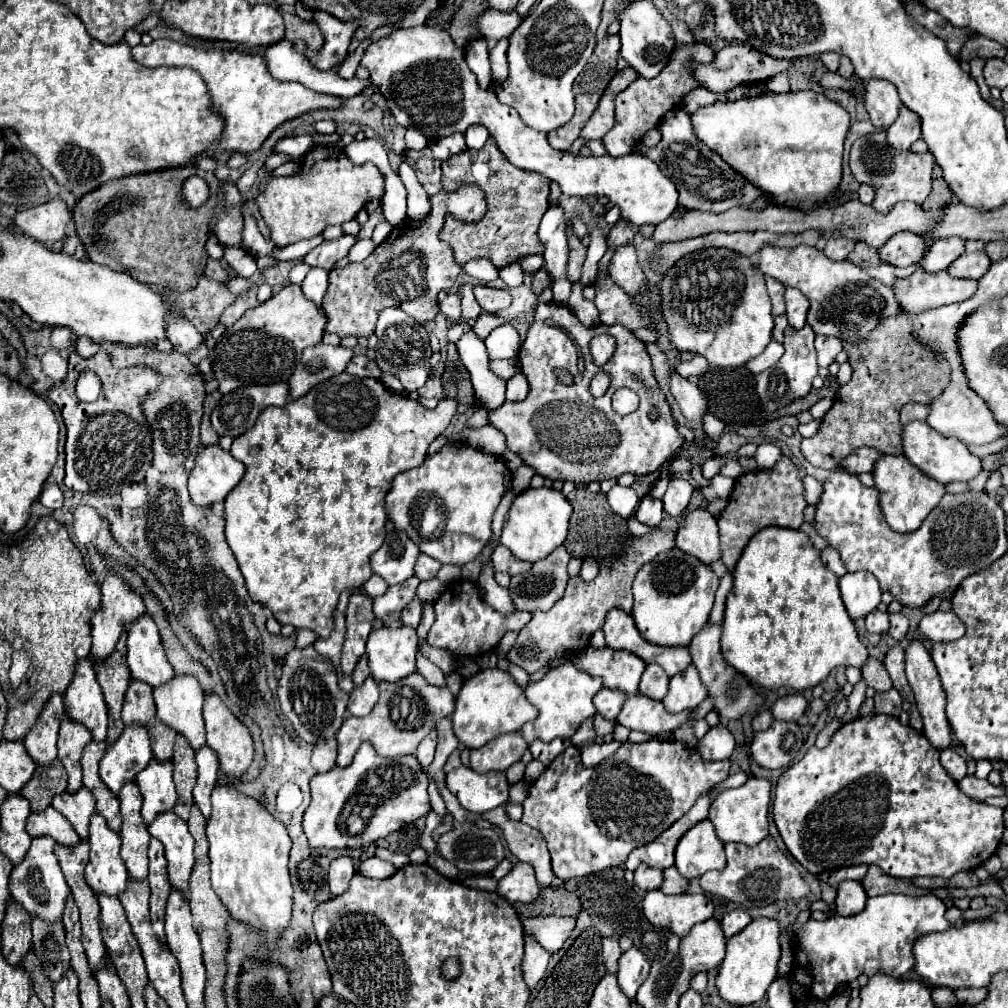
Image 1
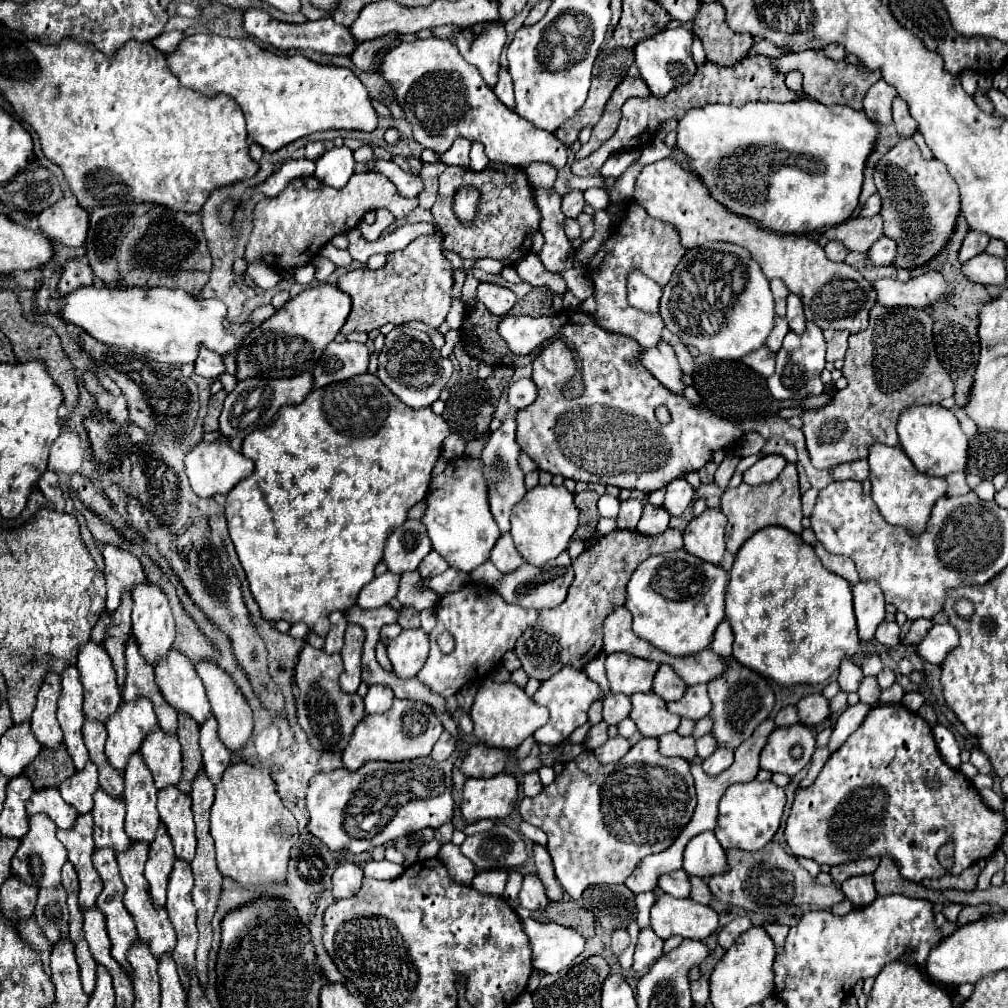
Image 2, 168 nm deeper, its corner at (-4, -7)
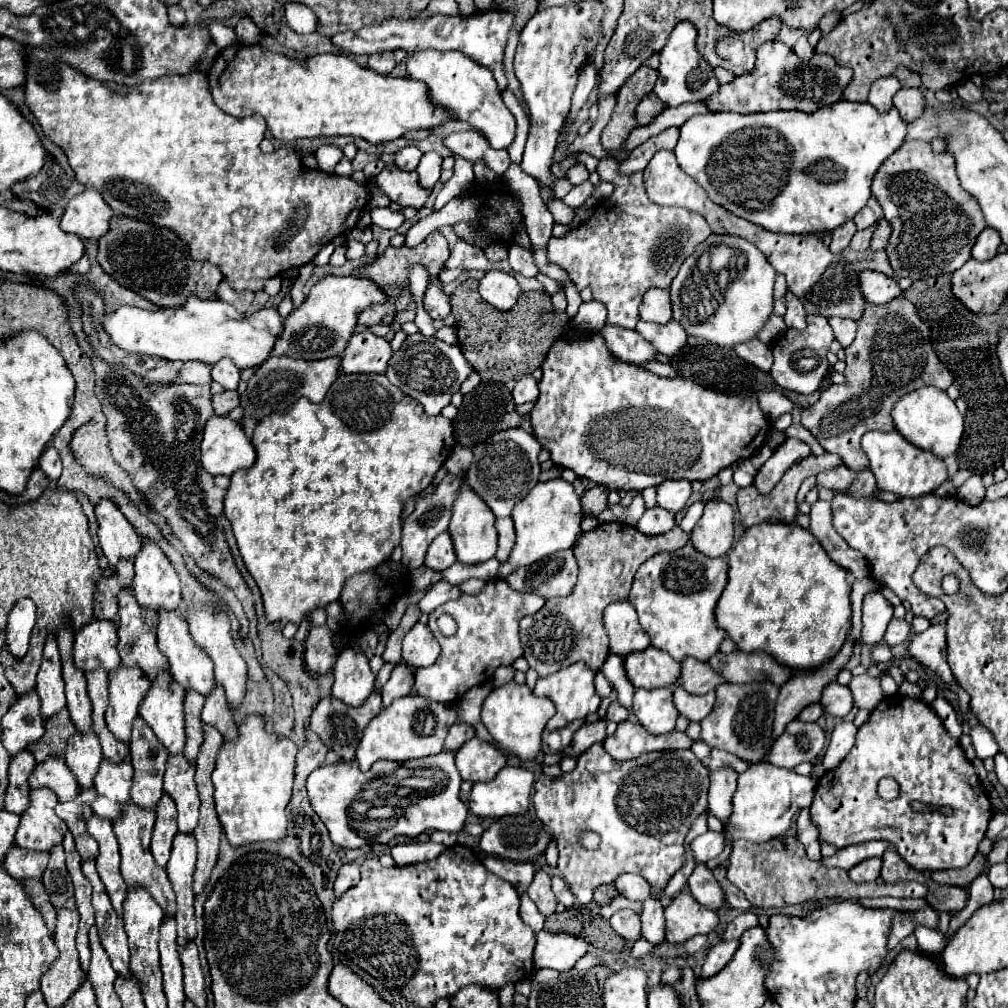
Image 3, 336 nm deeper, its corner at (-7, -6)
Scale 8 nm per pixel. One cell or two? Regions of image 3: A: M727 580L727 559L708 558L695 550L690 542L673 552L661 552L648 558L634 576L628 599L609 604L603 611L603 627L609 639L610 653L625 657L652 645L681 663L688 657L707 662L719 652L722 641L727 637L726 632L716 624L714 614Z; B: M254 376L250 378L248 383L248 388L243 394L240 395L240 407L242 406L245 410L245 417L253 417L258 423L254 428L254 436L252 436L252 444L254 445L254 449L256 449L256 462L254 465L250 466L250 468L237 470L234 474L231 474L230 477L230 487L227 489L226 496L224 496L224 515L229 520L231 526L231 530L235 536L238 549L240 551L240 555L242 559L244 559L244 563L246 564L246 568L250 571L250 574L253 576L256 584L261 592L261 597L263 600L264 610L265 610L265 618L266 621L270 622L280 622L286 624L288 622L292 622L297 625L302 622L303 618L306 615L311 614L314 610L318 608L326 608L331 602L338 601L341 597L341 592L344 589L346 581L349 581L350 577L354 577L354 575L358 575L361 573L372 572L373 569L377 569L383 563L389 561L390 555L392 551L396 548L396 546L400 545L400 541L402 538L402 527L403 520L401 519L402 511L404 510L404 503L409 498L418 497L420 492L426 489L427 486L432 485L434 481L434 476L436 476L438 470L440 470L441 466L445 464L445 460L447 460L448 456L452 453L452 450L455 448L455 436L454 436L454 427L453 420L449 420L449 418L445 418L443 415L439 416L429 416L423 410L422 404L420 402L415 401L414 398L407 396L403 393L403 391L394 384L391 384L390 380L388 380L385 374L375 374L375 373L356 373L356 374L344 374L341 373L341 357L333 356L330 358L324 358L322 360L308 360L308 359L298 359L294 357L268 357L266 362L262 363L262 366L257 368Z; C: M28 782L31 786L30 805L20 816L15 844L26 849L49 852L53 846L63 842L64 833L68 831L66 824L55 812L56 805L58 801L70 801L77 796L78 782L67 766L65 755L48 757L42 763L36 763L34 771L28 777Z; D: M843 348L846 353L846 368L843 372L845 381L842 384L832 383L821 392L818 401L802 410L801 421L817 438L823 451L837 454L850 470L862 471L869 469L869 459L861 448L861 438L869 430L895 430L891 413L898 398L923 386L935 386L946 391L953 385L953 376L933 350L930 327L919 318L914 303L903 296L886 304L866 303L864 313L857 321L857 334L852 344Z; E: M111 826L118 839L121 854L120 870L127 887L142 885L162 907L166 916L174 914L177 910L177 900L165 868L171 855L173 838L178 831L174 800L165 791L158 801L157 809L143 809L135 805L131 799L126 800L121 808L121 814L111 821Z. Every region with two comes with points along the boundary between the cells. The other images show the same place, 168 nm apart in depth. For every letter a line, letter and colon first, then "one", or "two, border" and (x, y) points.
A: two, border (626, 600), (635, 610), (639, 624), (647, 634), (651, 644)
B: two, border (340, 372), (321, 401), (314, 402), (302, 397), (288, 409), (270, 413), (257, 421)
C: two, border (31, 787), (49, 787), (59, 800)
D: one
E: two, border (156, 809), (151, 830), (149, 852), (153, 859), (164, 867)

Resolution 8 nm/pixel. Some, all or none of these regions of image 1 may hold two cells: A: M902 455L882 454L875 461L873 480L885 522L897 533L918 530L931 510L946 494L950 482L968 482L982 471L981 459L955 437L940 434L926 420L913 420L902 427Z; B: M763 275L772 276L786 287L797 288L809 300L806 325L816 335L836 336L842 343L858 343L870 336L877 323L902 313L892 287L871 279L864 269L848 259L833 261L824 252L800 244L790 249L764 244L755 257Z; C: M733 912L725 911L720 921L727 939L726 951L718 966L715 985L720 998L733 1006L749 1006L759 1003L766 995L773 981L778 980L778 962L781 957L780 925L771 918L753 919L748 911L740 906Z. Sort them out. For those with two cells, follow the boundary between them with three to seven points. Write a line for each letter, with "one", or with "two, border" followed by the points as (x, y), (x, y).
A: two, border (902, 455), (924, 475), (928, 475), (945, 485)
B: one
C: two, border (752, 920), (741, 931), (728, 938)

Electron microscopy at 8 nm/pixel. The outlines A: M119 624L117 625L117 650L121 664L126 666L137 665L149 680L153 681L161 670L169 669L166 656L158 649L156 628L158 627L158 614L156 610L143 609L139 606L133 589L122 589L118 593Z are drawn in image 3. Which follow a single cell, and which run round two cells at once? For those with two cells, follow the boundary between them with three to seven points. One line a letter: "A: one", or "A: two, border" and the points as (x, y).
A: one

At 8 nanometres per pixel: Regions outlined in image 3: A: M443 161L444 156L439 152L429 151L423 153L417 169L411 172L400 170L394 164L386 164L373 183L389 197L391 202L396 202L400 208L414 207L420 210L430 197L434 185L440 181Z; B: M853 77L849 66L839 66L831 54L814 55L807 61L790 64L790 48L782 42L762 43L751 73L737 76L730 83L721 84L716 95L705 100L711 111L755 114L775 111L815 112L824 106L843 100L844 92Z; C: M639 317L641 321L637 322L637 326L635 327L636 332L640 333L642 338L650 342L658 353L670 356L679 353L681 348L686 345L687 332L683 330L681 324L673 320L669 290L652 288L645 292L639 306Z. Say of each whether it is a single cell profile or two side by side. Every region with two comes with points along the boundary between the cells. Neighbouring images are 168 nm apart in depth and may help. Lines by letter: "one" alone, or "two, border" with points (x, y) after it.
A: two, border (416, 170), (419, 183), (431, 189)
B: one
C: two, border (672, 320), (664, 323), (641, 321)

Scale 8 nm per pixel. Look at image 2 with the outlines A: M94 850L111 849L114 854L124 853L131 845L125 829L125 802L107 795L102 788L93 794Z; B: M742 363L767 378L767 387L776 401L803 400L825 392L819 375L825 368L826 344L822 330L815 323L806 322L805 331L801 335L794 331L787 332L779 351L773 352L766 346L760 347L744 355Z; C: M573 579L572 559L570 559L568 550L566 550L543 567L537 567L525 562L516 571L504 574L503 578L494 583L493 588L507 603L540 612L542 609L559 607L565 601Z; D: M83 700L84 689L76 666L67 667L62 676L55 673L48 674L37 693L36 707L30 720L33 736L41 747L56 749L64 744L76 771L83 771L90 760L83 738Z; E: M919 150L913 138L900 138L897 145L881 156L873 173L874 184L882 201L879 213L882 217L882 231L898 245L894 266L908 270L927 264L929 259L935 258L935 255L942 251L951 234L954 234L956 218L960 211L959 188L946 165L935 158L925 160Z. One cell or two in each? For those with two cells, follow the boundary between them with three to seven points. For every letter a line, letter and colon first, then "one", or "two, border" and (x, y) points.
A: one
B: two, border (776, 352), (775, 368), (767, 378)
C: one
D: two, border (60, 676), (61, 691), (57, 701), (55, 716), (64, 743)
E: one

